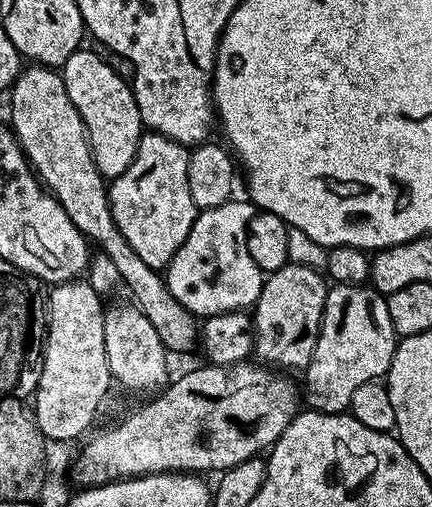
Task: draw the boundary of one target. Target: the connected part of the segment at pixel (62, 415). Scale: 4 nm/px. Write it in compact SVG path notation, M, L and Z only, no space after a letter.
M88 280L64 281L61 285L54 285L48 290L45 358L35 390L35 398L37 397L35 416L43 436L50 442L73 441L81 436L84 438L94 428L93 420L96 419L97 412L100 411L101 404L109 393L111 378L107 363L107 347L103 343L105 311L103 299L97 294L95 287L89 285Z

